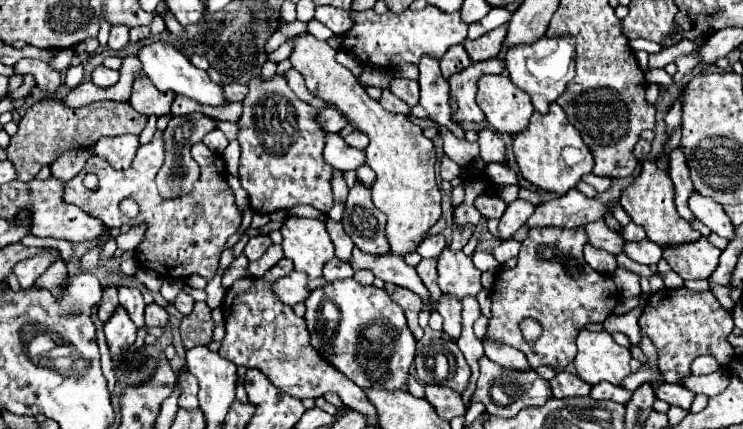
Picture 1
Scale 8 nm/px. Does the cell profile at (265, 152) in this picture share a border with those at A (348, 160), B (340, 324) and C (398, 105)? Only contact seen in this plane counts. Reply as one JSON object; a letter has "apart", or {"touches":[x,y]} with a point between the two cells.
{"A":{"touches":[323,151]},"B":"apart","C":"apart"}

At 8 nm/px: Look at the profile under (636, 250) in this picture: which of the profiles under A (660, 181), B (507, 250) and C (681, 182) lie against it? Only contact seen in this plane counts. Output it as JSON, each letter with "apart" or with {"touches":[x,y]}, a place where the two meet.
{"A":{"touches":[654,241]},"B":"apart","C":"apart"}

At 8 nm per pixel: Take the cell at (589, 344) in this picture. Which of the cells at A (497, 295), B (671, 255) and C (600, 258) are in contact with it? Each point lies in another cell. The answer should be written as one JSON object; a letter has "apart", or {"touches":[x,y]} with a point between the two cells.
{"A":{"touches":[575,344]},"B":"apart","C":"apart"}

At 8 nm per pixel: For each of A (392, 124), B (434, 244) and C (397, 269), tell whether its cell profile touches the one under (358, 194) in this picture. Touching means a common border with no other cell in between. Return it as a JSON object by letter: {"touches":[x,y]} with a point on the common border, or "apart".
{"A":{"touches":[385,218]},"B":"apart","C":{"touches":[369,253]}}

